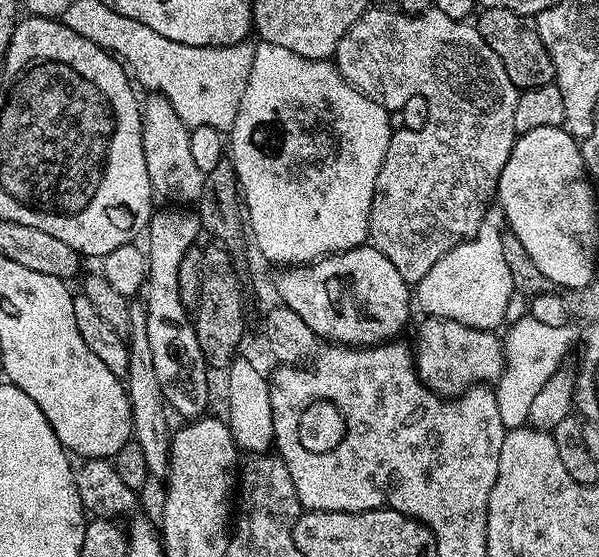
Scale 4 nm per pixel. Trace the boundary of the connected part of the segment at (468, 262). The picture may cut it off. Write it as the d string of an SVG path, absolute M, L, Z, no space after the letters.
M481 230L472 240L460 246L454 246L454 250L442 254L442 258L438 258L438 262L434 262L434 266L430 266L430 270L426 270L426 274L422 274L422 278L415 281L414 288L421 306L426 310L424 312L429 317L442 318L471 330L486 331L501 319L510 285L504 255L500 253L496 239L492 237L491 231Z

